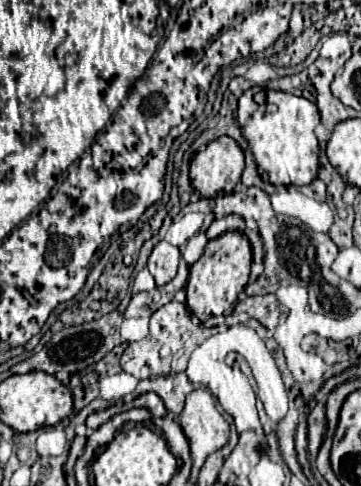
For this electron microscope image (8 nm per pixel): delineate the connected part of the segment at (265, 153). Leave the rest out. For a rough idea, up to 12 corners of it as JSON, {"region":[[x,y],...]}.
{"region":[[252,86],[236,120],[274,186],[318,178],[320,112]]}

